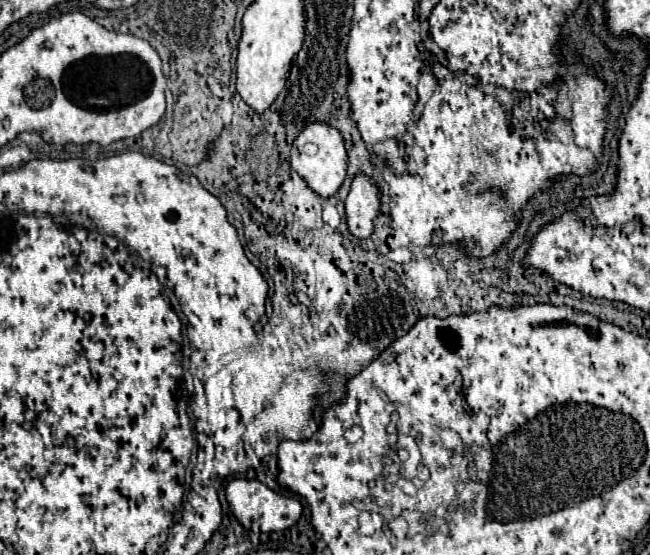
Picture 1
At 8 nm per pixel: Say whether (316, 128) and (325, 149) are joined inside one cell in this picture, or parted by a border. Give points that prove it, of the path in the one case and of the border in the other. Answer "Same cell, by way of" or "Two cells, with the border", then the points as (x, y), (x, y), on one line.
Same cell, by way of (320, 139)

